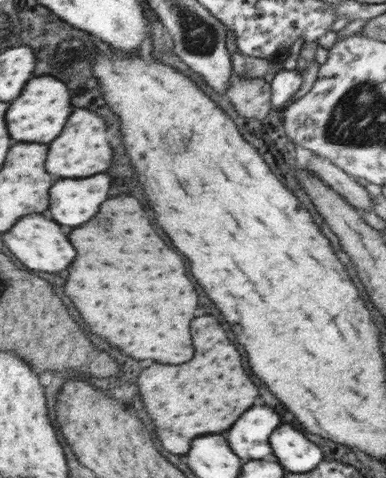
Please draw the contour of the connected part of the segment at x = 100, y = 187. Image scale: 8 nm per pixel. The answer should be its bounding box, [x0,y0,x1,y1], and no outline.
[51,174,111,226]

